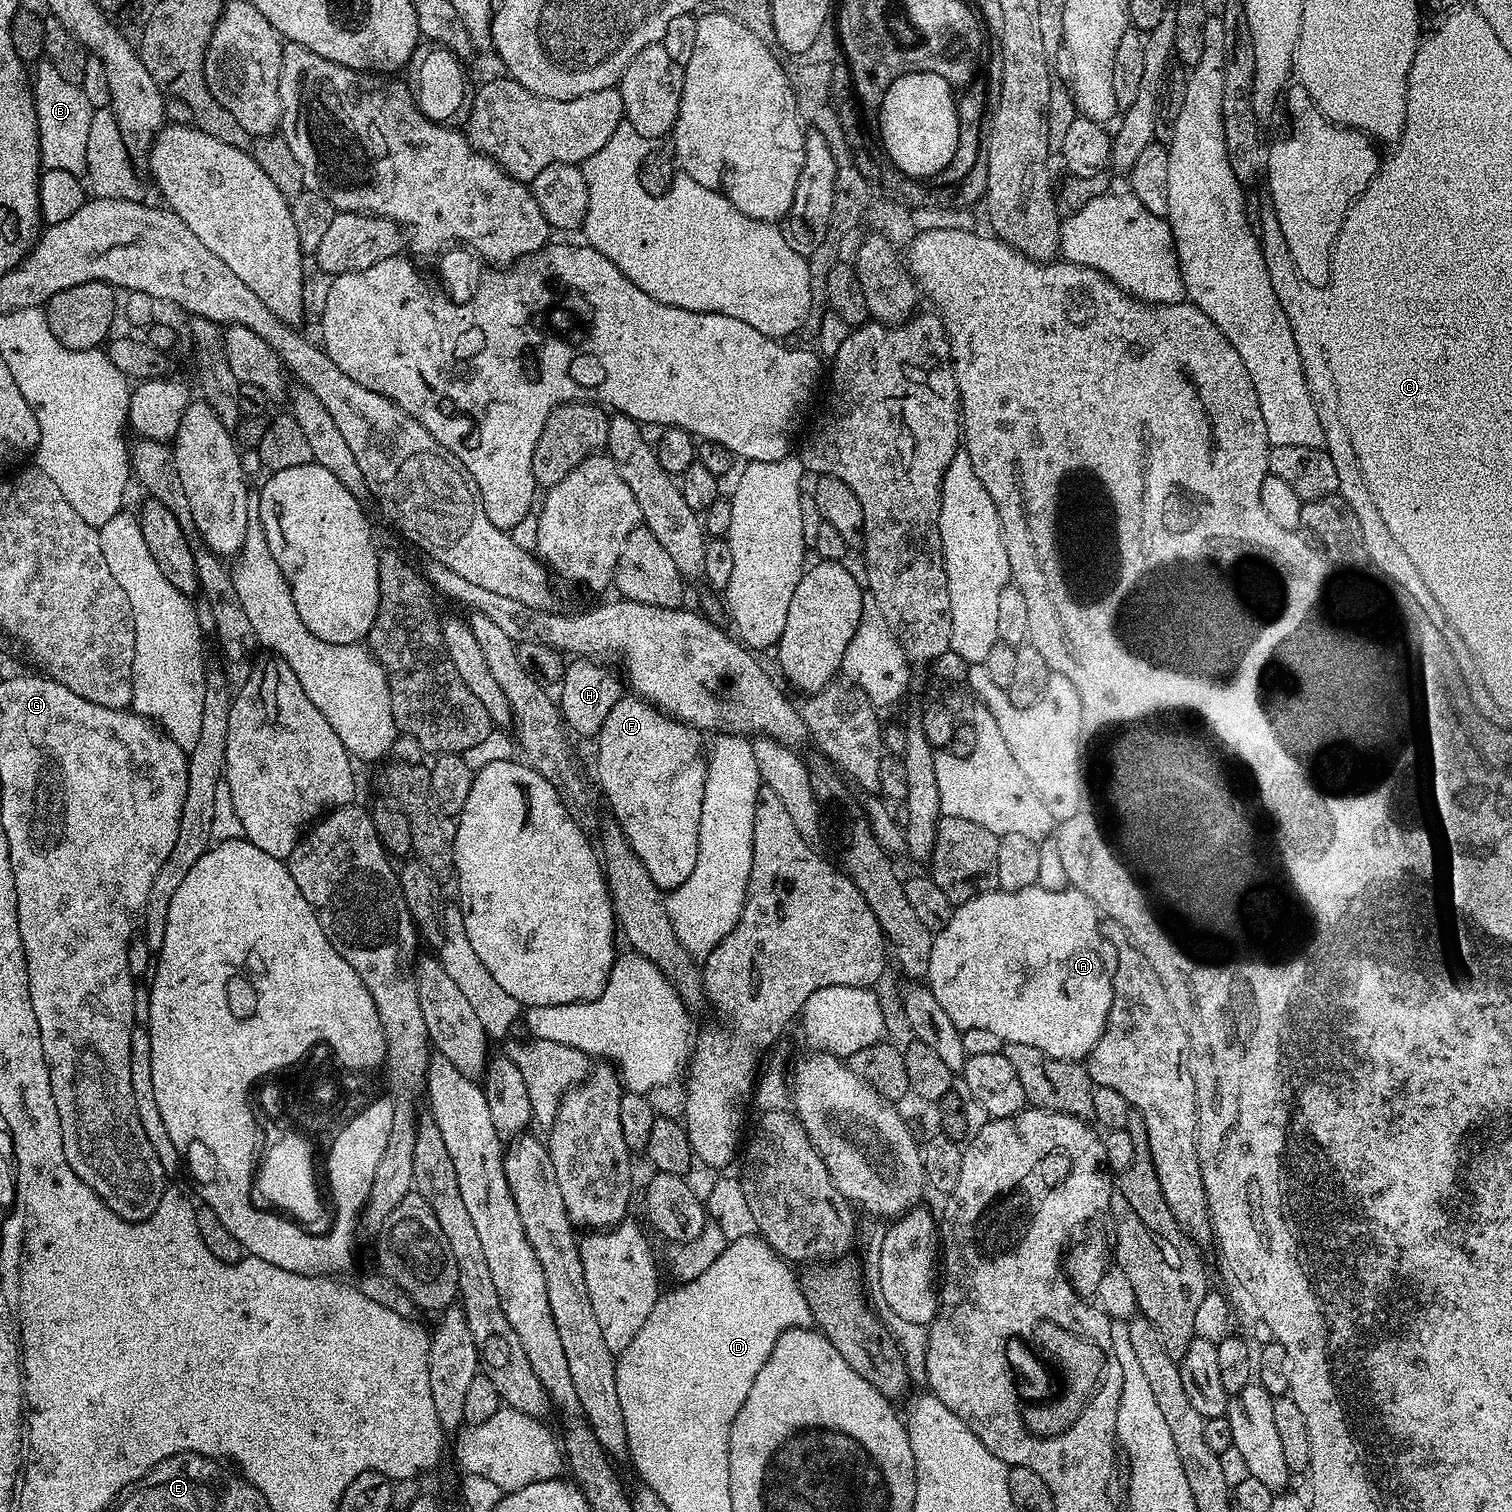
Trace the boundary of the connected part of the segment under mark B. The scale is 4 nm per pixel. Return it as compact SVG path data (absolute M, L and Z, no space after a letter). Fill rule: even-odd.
M40 62L34 69L36 76L34 72L32 99L36 101L41 165L83 177L87 170L86 142L89 141L90 113L93 108L81 85L66 82L53 64Z

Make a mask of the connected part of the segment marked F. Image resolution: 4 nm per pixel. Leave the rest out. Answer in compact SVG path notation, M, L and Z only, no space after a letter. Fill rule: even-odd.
M628 694L621 698L620 701L614 706L614 710L610 710L610 715L606 717L606 722L602 722L602 730L599 736L595 737L594 744L596 744L596 776L600 779L599 791L602 793L604 791L604 796L608 799L608 804L612 807L612 812L616 815L616 820L620 823L620 828L624 831L624 836L626 839L627 847L634 850L634 854L638 854L638 858L642 858L642 866L646 866L646 871L649 872L650 878L654 878L656 885L662 890L671 890L682 886L682 882L686 882L686 878L690 878L690 874L694 871L694 862L698 862L698 826L702 822L702 794L704 793L704 787L706 786L706 770L708 769L708 761L706 759L706 740L704 744L705 737L701 735L699 731L695 728L691 728L688 724L684 724L681 720L675 720L672 716L667 716L665 712L660 711L659 708L654 704L649 704L646 700L641 700L635 695Z

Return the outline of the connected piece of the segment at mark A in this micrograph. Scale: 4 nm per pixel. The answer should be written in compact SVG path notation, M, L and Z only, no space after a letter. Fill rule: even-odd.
M1067 886L1057 893L1051 890L1044 890L1040 887L1023 888L1017 892L987 892L981 896L970 898L970 902L957 904L951 909L952 917L944 924L941 932L937 931L932 937L932 949L930 950L930 966L926 983L928 988L938 998L938 1003L942 1005L942 1010L954 1022L954 1026L961 1032L966 1030L990 1030L998 1034L1010 1044L1021 1044L1022 1046L1034 1046L1034 1050L1042 1050L1042 1054L1050 1054L1050 1058L1059 1060L1075 1060L1077 1062L1087 1061L1094 1046L1104 1033L1106 1018L1110 1014L1110 1006L1114 998L1114 970L1116 969L1116 950L1108 943L1105 933L1100 933L1101 913L1094 902L1086 898L1078 889Z

